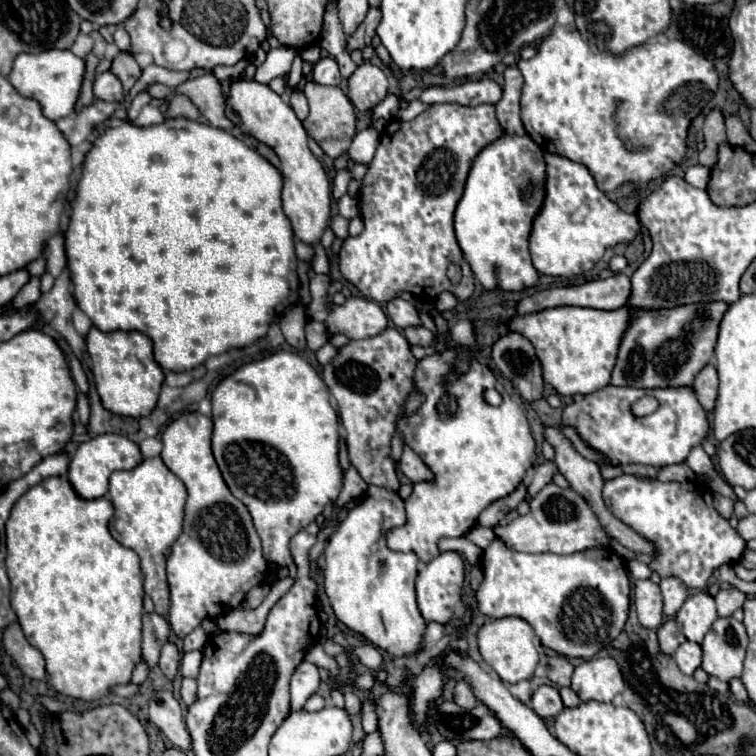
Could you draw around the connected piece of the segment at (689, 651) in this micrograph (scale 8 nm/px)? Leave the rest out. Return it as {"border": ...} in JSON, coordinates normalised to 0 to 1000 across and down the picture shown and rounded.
{"border":[[[907,847],[907,849],[889,865],[889,870],[892,870],[892,876],[897,878],[897,884],[899,884],[905,892],[915,892],[915,889],[926,881],[926,876],[929,876],[926,852]]]}

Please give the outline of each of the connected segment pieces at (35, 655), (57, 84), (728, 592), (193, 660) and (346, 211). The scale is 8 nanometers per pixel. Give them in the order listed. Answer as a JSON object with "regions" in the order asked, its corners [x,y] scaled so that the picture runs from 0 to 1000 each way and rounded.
{"regions":[[[[16,823],[8,828],[3,839],[3,854],[8,865],[19,873],[19,878],[26,884],[29,892],[34,892],[37,897],[50,897],[50,899],[61,897],[58,870],[45,854],[37,852],[24,823]]],[[[58,66],[53,71],[29,69],[21,74],[16,95],[11,98],[13,111],[34,130],[48,132],[56,140],[56,148],[66,159],[85,156],[98,148],[101,130],[106,124],[111,98],[111,79],[98,74],[93,66]]],[[[952,778],[950,786],[944,788],[947,802],[950,802],[950,815],[966,815],[971,807],[984,802],[987,791],[989,788],[979,783],[976,778]]],[[[265,860],[243,862],[241,873],[238,873],[238,892],[241,892],[241,897],[259,897],[262,886],[265,886],[265,876],[267,876],[267,862]]],[[[452,259],[452,265],[447,267],[447,280],[455,286],[455,288],[468,288],[476,283],[476,272],[474,272],[474,265],[463,262],[463,259]]]]}

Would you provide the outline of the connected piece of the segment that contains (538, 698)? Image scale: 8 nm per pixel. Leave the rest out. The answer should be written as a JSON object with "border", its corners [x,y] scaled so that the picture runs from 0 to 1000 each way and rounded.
{"border":[[[725,905],[714,907],[714,910],[704,918],[701,934],[704,934],[704,939],[706,939],[714,950],[735,947],[735,944],[743,942],[743,937],[746,937],[738,910],[735,910],[735,907],[725,907]]]}

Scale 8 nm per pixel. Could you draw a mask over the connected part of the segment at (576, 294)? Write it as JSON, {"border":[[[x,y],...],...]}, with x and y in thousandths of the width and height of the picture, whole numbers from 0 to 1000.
{"border":[[[810,362],[799,370],[780,370],[772,373],[767,378],[733,378],[725,384],[714,384],[704,392],[696,392],[685,399],[683,413],[685,418],[696,418],[704,413],[714,413],[722,407],[735,407],[735,405],[772,405],[772,407],[794,407],[794,410],[812,410],[820,407],[823,402],[828,402],[833,389],[833,368],[828,362]]]}

